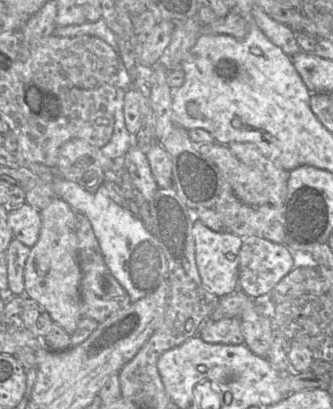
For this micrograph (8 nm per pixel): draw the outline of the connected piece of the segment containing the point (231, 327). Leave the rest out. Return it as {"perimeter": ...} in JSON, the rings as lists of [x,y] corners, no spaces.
{"perimeter":[[[224,318],[218,321],[207,319],[198,336],[209,344],[244,344],[244,335],[239,318]]]}

